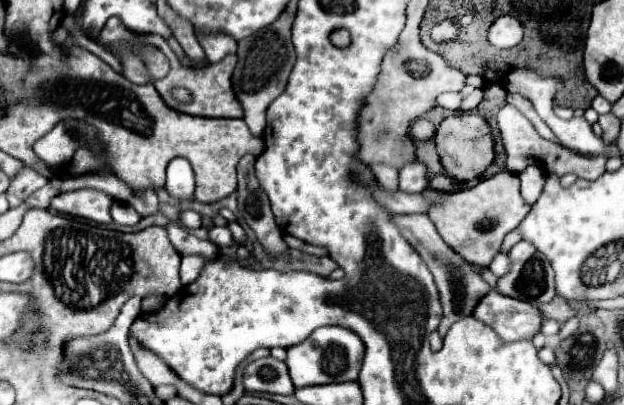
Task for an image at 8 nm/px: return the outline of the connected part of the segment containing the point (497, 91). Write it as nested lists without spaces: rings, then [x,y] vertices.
[[[492,83],[486,87],[486,93],[484,93],[484,99],[482,103],[468,111],[468,113],[474,113],[474,115],[480,115],[484,117],[492,127],[494,127],[494,119],[496,119],[496,113],[506,105],[506,89],[500,85],[500,83]]]

